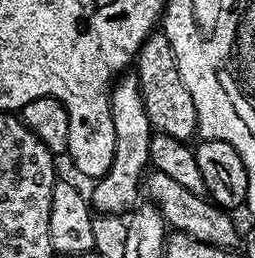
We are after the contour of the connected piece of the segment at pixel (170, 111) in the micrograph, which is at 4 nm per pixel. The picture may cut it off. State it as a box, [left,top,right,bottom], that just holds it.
[136,32,198,140]

